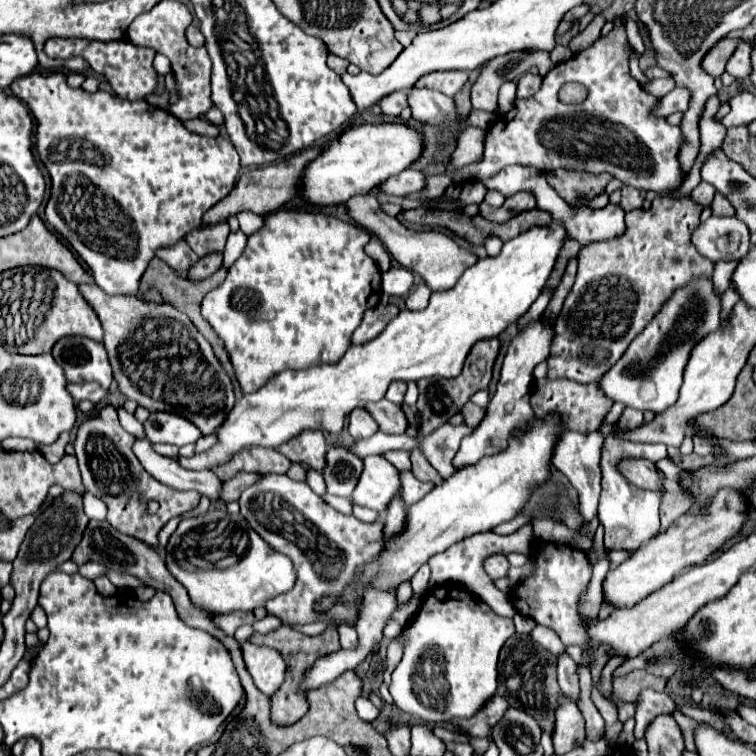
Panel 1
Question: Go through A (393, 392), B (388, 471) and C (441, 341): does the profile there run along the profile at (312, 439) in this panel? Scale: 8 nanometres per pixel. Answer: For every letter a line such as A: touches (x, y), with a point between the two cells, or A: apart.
A: apart
B: apart
C: touches (301, 433)

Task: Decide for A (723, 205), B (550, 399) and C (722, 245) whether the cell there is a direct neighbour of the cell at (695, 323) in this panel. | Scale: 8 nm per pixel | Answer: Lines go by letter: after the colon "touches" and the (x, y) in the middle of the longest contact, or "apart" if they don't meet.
A: apart
B: touches (604, 393)
C: apart

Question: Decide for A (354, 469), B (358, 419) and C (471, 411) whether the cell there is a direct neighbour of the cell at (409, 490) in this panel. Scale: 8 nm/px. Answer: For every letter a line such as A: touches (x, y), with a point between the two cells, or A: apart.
A: apart
B: apart
C: apart

